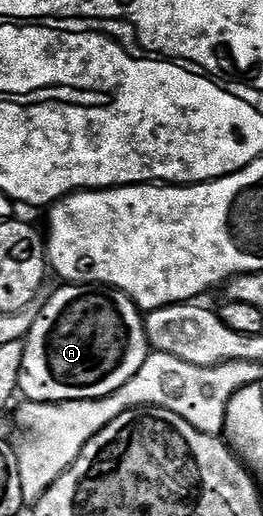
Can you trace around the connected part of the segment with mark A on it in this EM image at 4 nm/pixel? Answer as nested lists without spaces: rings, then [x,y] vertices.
[[[63,283],[60,289],[39,305],[39,314],[23,341],[23,362],[19,393],[29,401],[88,401],[101,399],[117,387],[125,387],[149,352],[147,322],[128,293],[110,287]]]

